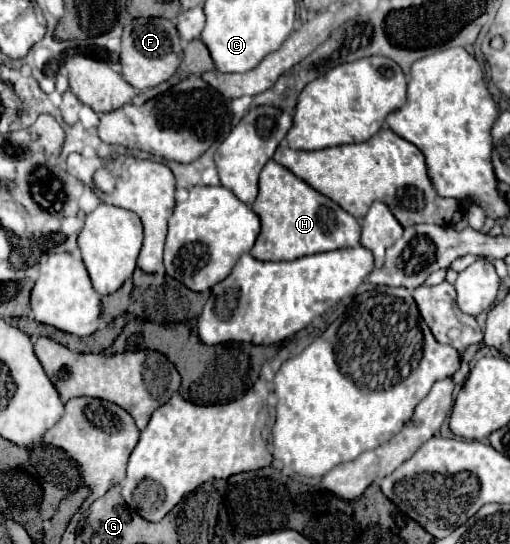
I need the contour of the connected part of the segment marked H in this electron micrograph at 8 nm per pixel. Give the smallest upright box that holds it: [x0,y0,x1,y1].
[251,161,359,261]

